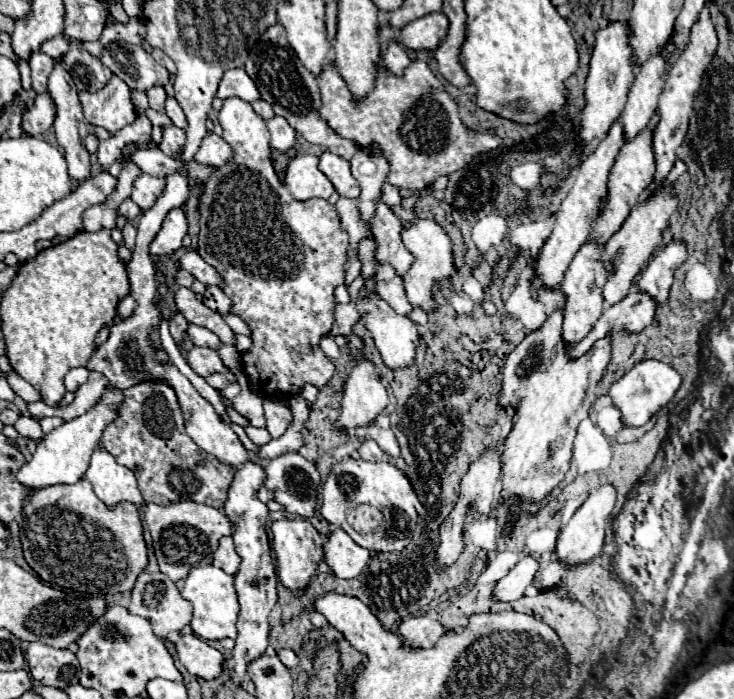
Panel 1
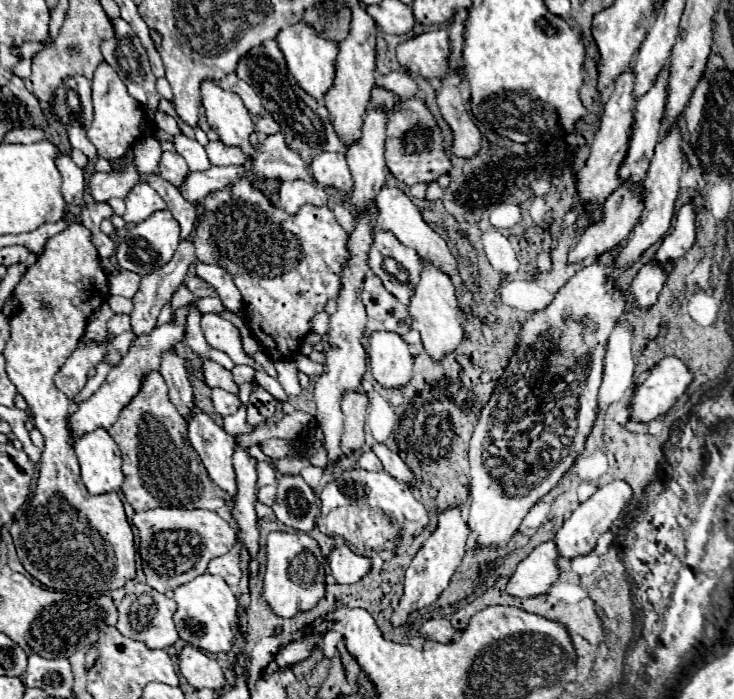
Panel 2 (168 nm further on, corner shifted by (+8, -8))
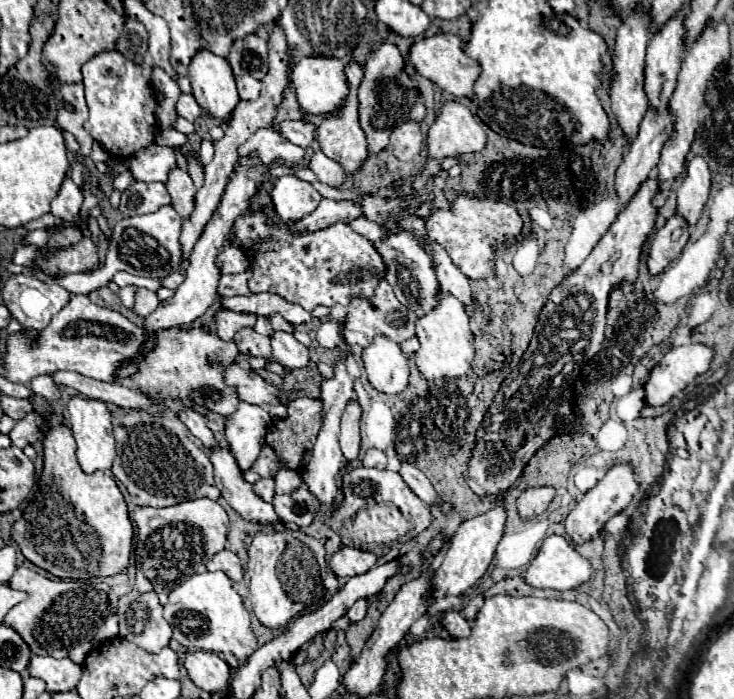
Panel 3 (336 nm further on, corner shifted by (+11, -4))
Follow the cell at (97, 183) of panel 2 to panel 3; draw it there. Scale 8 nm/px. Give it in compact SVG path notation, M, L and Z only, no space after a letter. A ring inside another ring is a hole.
M151 144L129 158L129 172L139 182L165 182L169 168L175 168L175 152L169 146Z

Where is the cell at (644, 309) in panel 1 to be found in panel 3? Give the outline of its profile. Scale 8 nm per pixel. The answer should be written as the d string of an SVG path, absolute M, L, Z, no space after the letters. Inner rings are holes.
M677 214L667 220L663 228L659 228L649 242L649 252L647 252L647 270L649 274L657 276L661 274L671 260L675 260L681 250L685 248L689 238L689 228L685 220L681 220Z

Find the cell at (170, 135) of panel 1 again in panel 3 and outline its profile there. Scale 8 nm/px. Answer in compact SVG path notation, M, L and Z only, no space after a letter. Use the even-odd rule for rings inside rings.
M173 168L169 172L169 178L165 182L169 196L171 196L171 204L173 208L179 212L179 216L189 216L189 212L193 212L193 192L197 192L191 176L187 174L187 170L181 168Z

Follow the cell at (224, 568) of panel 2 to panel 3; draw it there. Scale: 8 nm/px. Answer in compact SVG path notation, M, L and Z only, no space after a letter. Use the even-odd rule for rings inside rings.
M221 550L219 554L215 554L215 556L207 562L207 570L209 570L209 572L221 570L221 572L225 572L233 582L239 582L239 580L243 578L241 562L239 562L237 554L231 552L231 550Z

